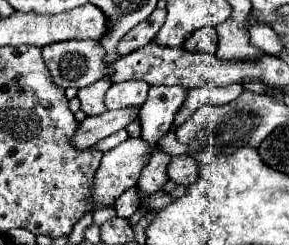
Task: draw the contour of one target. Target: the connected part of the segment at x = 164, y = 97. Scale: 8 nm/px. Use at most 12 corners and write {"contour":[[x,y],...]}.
{"contour":[[149,87],[141,139],[157,145],[185,101],[183,87]]}

